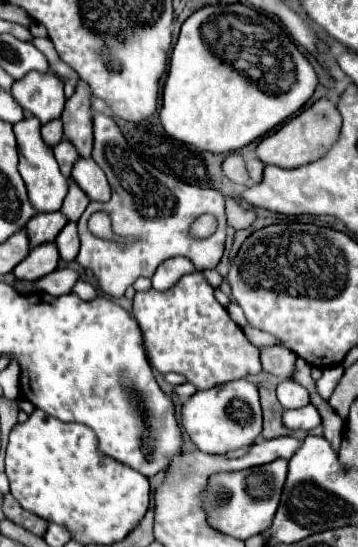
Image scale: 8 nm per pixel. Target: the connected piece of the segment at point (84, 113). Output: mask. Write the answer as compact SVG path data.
M79 80L75 94L65 102L63 110L65 138L71 140L79 156L91 156L93 150L93 112L91 112L91 88Z

